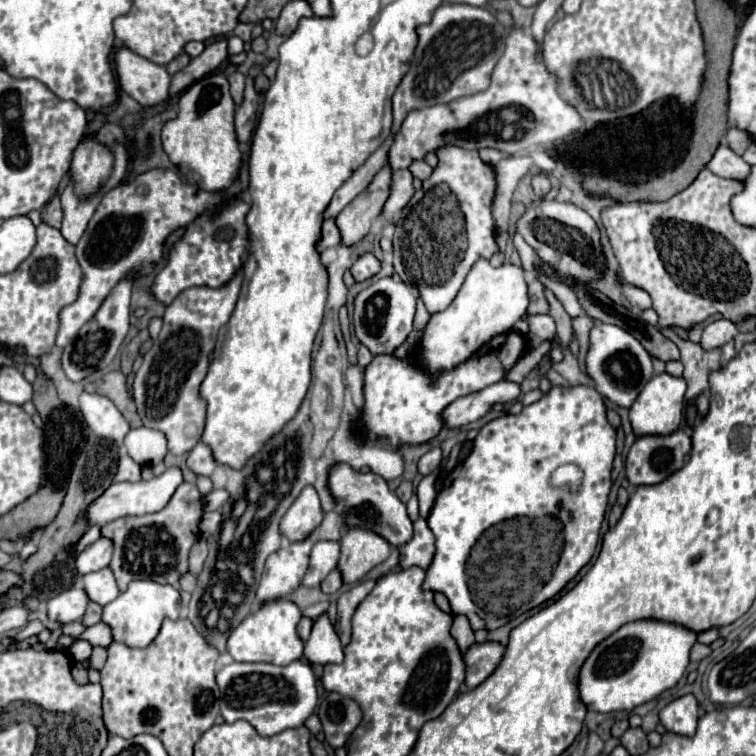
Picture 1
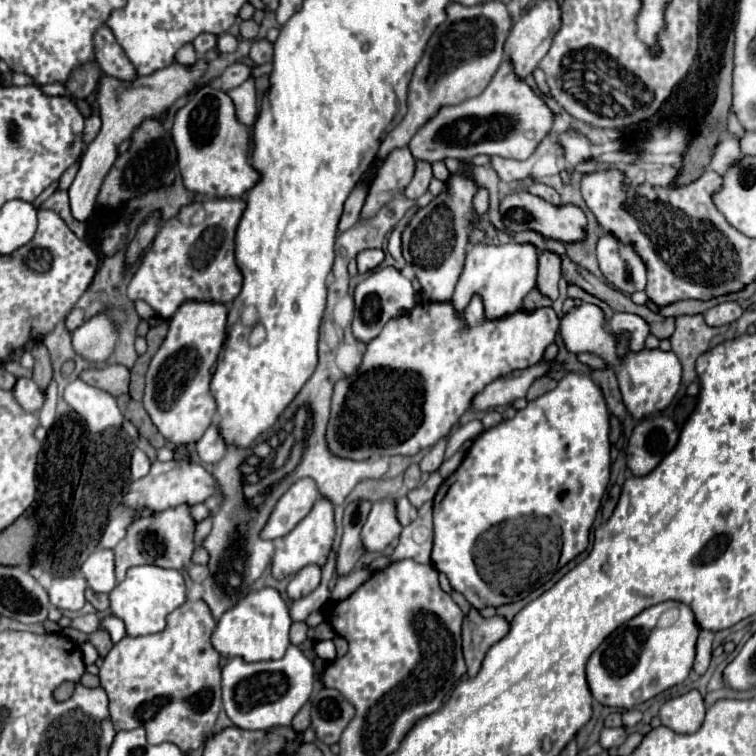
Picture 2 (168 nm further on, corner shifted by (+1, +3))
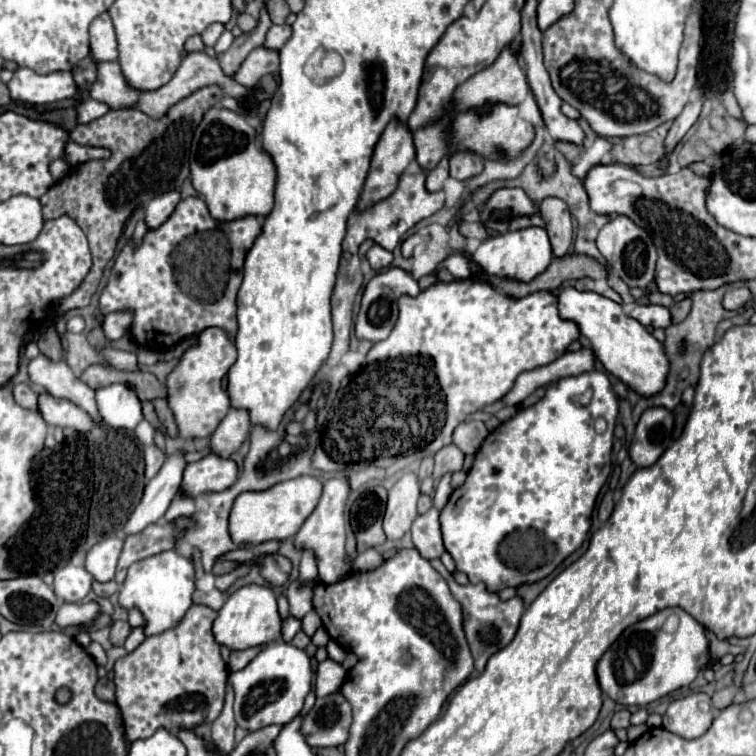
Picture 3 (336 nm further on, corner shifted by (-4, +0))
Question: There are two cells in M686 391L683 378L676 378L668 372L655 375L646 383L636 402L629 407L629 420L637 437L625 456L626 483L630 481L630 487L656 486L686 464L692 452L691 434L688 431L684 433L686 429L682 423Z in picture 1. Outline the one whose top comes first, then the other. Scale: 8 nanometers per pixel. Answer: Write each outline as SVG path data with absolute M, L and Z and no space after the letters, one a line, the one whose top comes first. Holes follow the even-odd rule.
M668 372L652 377L636 398L636 402L629 407L629 420L635 437L671 435L674 431L678 431L678 428L683 427L686 391L687 386L683 378L676 378Z
M684 427L678 428L671 435L648 435L638 437L630 452L625 456L626 483L630 481L632 488L638 486L656 486L666 481L676 471L680 471L686 464L692 452L692 439L690 432L684 433Z

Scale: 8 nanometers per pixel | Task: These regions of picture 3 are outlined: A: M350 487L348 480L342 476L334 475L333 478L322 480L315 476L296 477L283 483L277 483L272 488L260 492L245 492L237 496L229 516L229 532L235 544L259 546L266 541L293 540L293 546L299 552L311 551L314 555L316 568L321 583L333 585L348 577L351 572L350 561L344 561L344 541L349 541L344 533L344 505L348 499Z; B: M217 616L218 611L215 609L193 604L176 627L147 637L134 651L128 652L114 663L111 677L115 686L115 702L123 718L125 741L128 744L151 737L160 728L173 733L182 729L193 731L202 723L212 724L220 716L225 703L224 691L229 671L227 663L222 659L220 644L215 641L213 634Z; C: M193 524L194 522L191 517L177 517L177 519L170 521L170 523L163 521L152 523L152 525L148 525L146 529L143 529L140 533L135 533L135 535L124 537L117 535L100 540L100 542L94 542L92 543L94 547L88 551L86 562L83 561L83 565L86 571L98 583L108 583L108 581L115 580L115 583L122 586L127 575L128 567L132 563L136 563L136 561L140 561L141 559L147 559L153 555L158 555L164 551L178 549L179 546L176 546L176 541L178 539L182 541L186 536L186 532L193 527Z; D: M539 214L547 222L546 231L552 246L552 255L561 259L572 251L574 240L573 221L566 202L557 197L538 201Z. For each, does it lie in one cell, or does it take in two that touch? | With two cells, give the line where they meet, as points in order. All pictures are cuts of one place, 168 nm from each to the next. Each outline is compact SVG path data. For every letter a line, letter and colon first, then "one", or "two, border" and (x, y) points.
A: two, border (323, 480), (318, 501), (292, 539)
B: one
C: two, border (123, 537), (114, 573), (115, 579)
D: one

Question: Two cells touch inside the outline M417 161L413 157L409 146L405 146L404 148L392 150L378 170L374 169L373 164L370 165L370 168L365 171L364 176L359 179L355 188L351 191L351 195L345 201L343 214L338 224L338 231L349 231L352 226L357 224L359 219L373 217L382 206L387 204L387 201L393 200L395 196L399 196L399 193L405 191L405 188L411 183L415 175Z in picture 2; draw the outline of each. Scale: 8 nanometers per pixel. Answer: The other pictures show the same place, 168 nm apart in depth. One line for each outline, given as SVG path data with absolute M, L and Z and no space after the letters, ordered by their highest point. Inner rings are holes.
M409 146L392 150L380 168L375 170L360 219L373 217L387 201L405 191L415 175L417 161Z
M370 165L364 176L359 179L351 195L347 197L344 204L343 214L339 220L338 231L349 231L352 226L357 224L360 219L362 208L366 203L367 194L370 191L370 186L374 180L375 169L374 165Z

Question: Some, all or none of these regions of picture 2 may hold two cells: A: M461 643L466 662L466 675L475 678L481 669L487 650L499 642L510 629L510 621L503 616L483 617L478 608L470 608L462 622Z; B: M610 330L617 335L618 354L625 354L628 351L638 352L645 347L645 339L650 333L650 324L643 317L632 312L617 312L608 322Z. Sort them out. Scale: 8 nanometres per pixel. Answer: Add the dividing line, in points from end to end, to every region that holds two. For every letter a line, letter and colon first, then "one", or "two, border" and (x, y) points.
A: one
B: one

